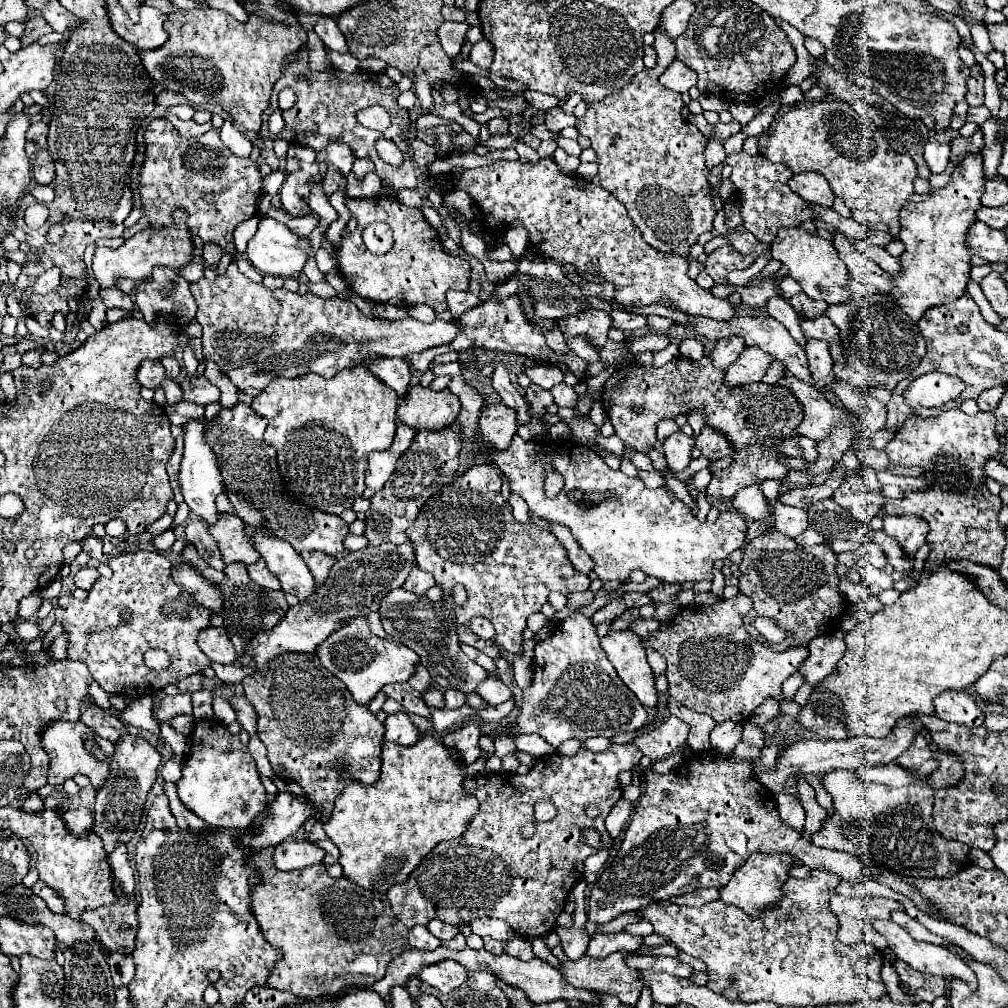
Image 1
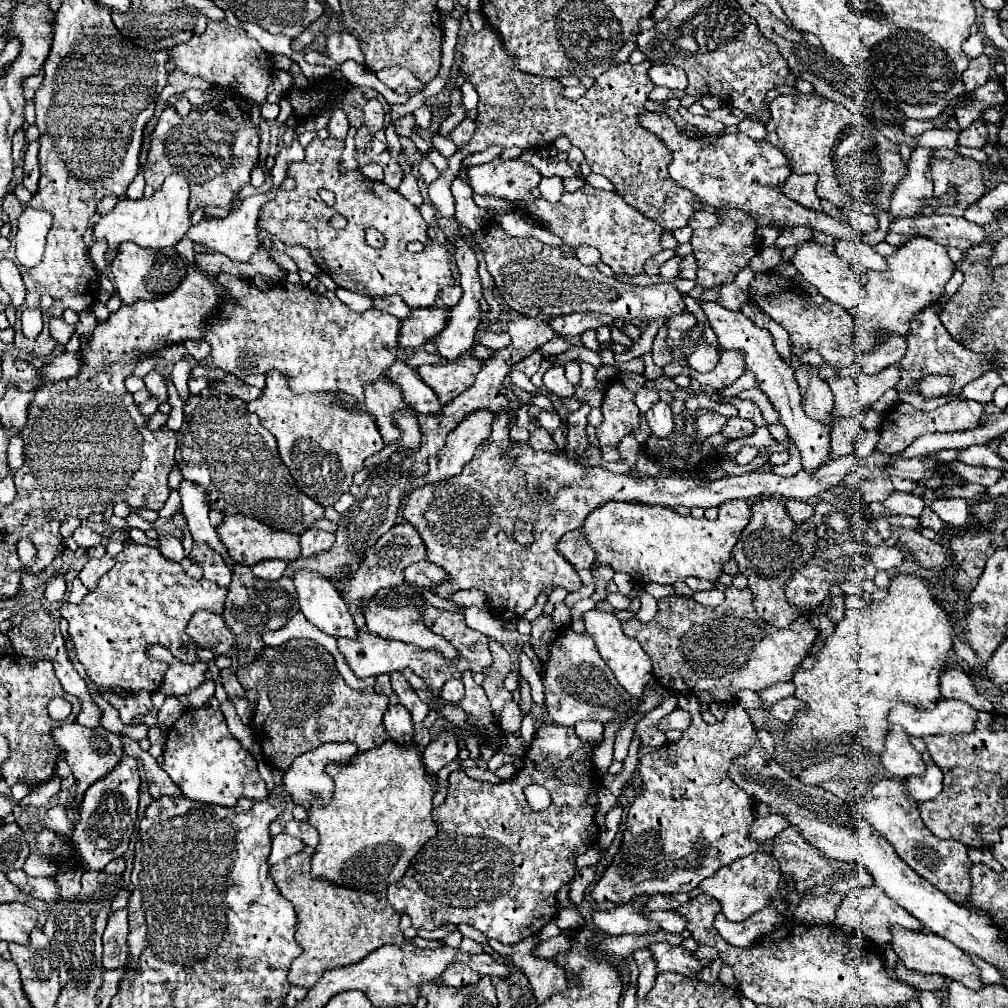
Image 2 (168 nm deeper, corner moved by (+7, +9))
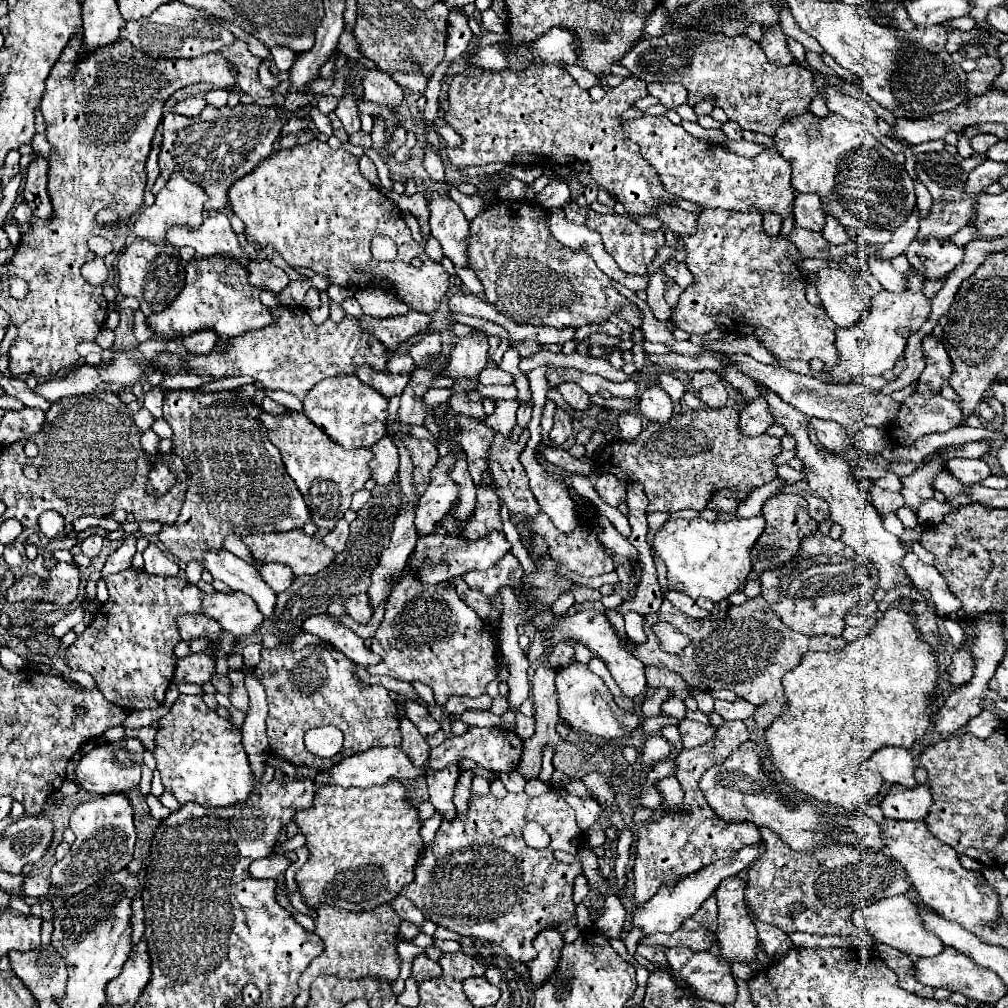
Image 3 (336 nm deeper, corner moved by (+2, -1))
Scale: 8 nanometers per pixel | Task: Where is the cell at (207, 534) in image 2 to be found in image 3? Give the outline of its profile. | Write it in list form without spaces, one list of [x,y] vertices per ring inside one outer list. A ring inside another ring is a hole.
[[[219,551],[219,553],[205,553],[205,569],[215,579],[227,583],[233,591],[249,595],[257,603],[265,619],[273,619],[277,593],[271,591],[267,583],[263,583],[259,571],[253,565],[241,561],[229,551]]]

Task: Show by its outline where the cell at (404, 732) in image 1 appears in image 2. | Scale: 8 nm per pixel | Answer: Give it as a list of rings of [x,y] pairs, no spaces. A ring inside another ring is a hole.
[[[388,705],[384,713],[384,727],[396,743],[402,743],[402,735],[414,735],[414,723],[410,713],[402,705]]]

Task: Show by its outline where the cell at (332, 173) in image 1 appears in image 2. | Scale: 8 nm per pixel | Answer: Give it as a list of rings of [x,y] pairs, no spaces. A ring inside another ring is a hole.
[[[314,139],[308,147],[306,147],[306,157],[300,163],[290,163],[288,167],[288,175],[296,179],[296,189],[294,191],[284,191],[280,189],[276,199],[266,203],[260,211],[260,221],[258,225],[276,235],[284,245],[302,245],[306,249],[310,249],[316,265],[328,273],[334,283],[342,289],[350,289],[356,291],[360,295],[366,297],[382,297],[382,295],[400,295],[412,309],[418,307],[432,307],[438,293],[448,287],[454,285],[454,277],[452,277],[452,253],[448,251],[446,245],[432,241],[426,233],[428,225],[418,207],[414,207],[412,203],[408,203],[398,191],[390,189],[386,183],[380,181],[370,181],[368,177],[360,175],[358,171],[350,171],[346,175],[340,173],[340,161],[342,161],[342,153],[344,151],[344,143],[342,141],[334,141],[334,139]],[[320,189],[328,189],[336,195],[336,203],[328,205],[322,201],[320,197]],[[334,213],[342,213],[348,219],[346,229],[332,229],[330,227],[330,217]],[[366,227],[376,227],[384,237],[386,237],[386,245],[384,249],[370,249],[370,245],[366,245],[364,241],[364,229]],[[410,241],[420,241],[424,243],[424,251],[420,253],[410,253],[406,249],[406,245]]]

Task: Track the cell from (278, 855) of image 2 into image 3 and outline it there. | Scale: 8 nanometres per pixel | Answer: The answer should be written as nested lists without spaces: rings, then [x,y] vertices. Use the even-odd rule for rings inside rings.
[[[271,855],[271,857],[263,857],[263,859],[253,861],[251,867],[249,867],[249,875],[253,879],[275,879],[289,865],[291,865],[291,861],[287,857],[283,857],[283,855]]]

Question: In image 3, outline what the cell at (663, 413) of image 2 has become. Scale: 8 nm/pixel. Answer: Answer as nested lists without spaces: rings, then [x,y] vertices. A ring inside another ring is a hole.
[[[649,385],[639,395],[639,411],[649,421],[667,423],[673,415],[673,403],[671,397],[659,385]]]

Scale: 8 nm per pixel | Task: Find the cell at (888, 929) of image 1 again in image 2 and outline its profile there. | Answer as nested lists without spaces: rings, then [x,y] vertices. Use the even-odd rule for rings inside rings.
[[[894,925],[892,929],[892,941],[890,941],[892,949],[896,951],[896,955],[900,957],[900,961],[914,971],[922,971],[922,973],[940,973],[944,977],[950,977],[954,981],[960,981],[962,985],[970,987],[970,989],[980,989],[982,981],[980,981],[980,971],[972,965],[972,961],[962,953],[962,949],[958,949],[954,943],[934,935],[934,933],[912,933],[908,929],[902,929],[898,925]]]

